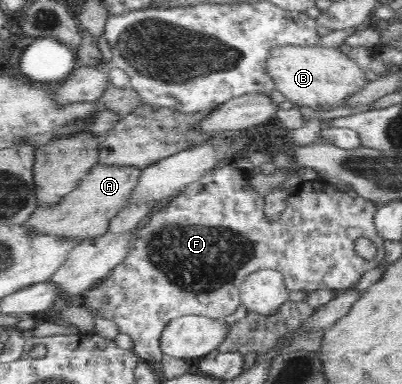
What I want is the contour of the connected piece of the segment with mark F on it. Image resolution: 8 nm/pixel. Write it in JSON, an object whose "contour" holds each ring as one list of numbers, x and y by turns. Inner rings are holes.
{"contour":[[232,161,222,163,211,171,207,171,201,176,201,178,199,178,199,180,189,183,189,186,185,186,179,195,172,198,171,202,167,202,167,205,163,205,161,208,154,211,141,223,136,231,133,231,131,250,129,250,127,258,125,258,119,266,115,266,107,278,82,294,87,298,85,302,82,302,82,305,92,310,94,317,97,316,99,318,113,321,117,327,119,327,119,333,131,337,134,344,132,352,142,361,157,368,163,356,163,353,161,353,160,350,161,336,165,326,167,326,169,322,173,321,175,318,180,318,186,315,196,315,211,319,225,319,227,316,234,314,235,310,242,305,239,287,243,284,243,281,249,276,249,274,254,273,257,270,265,268,280,272,290,291,299,290,299,292,311,292,325,289,349,290,353,288,356,282,359,282,359,279,363,274,369,272,369,270,373,270,373,268,377,268,377,266,381,265,381,262,384,262,384,240,379,236,374,225,374,214,376,213,377,206,379,206,379,204,374,201,367,200,362,196,353,195,353,193,340,191,335,184,327,182,327,185,323,187,321,192,315,190,315,188,305,188,305,190,299,189,295,193,292,193,288,198,287,208,279,214,279,220,271,222,270,220,267,220,267,217,264,215,264,197,262,194,258,194,258,192,250,186,249,176,243,174,238,167,235,167],[358,238,369,238,375,243,375,246,379,248,377,258,373,258,373,260,363,260,363,258,359,258,359,255,353,250,355,240]]}

